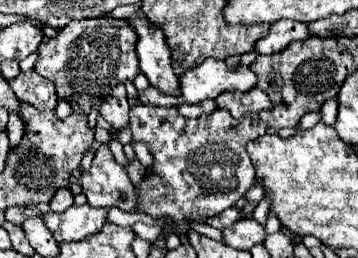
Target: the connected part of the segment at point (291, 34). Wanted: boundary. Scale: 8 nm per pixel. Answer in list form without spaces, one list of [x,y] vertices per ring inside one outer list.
[[[279,19],[277,23],[271,25],[269,33],[253,45],[253,51],[257,55],[273,55],[273,53],[283,51],[291,41],[303,41],[307,37],[309,37],[309,29],[305,23]]]

